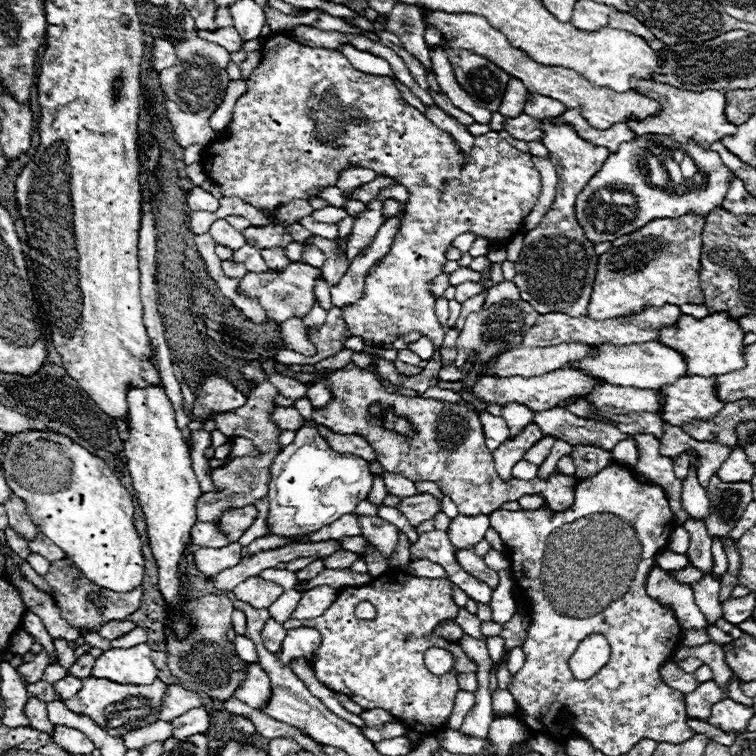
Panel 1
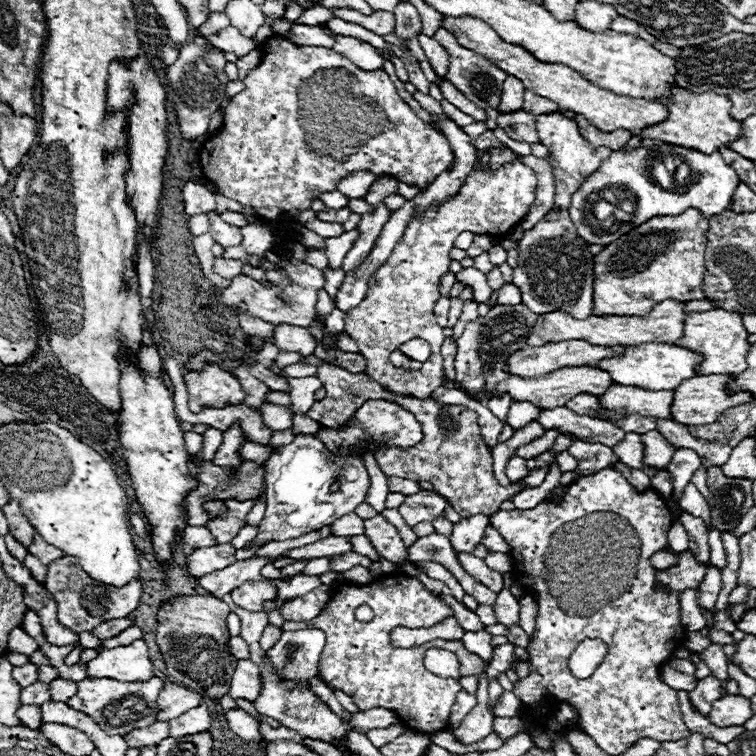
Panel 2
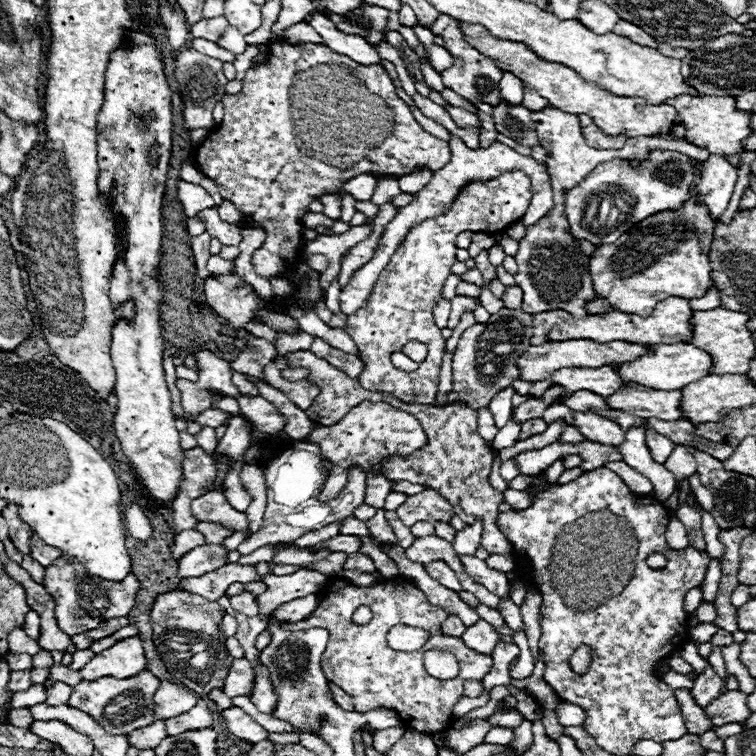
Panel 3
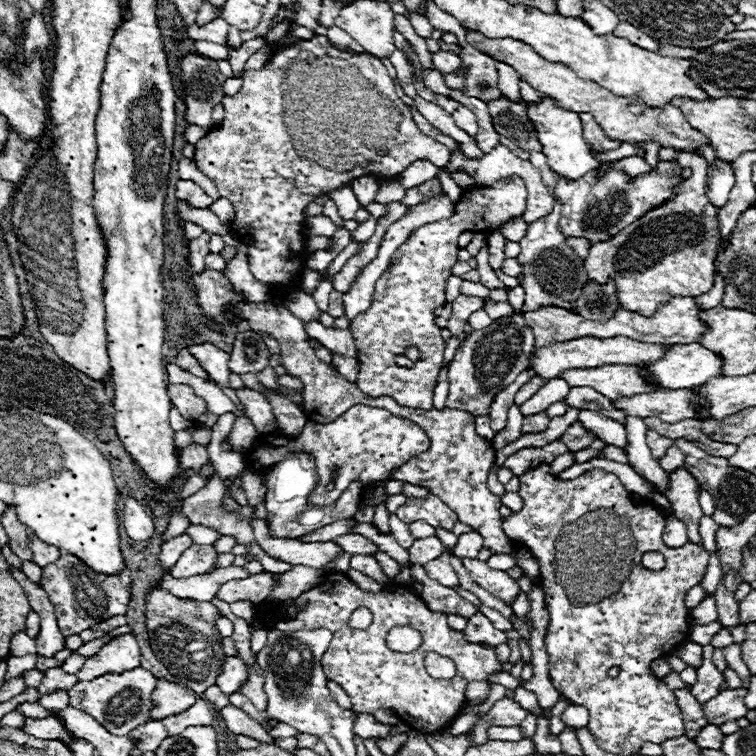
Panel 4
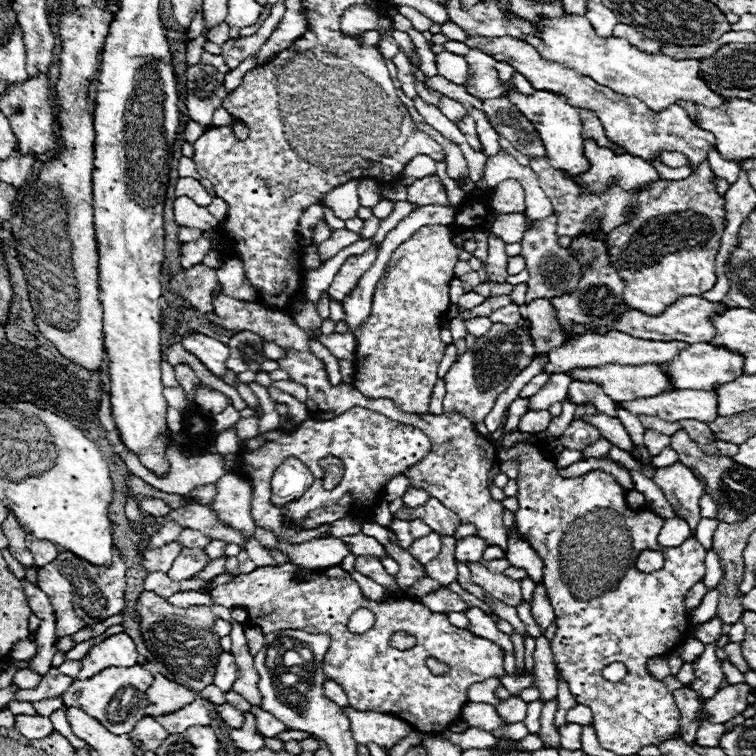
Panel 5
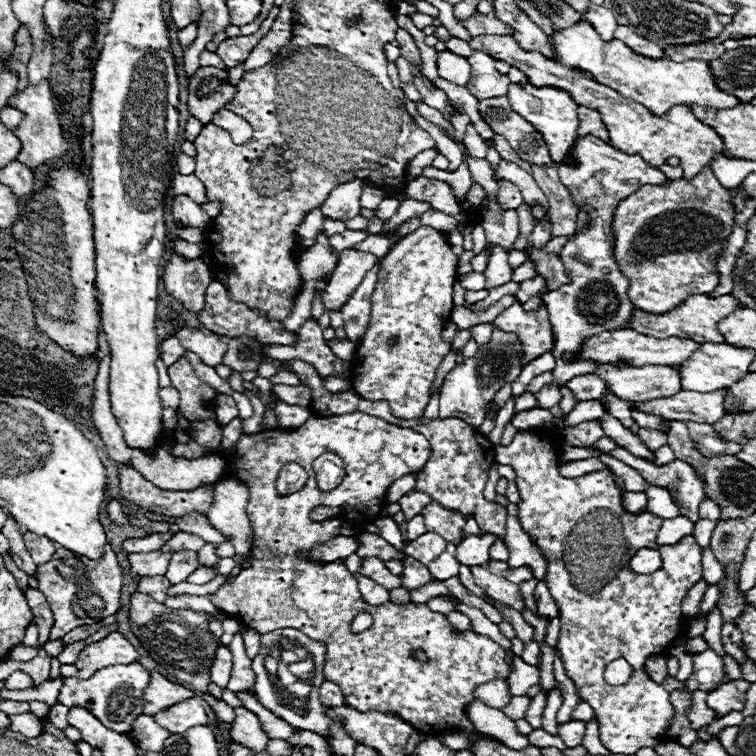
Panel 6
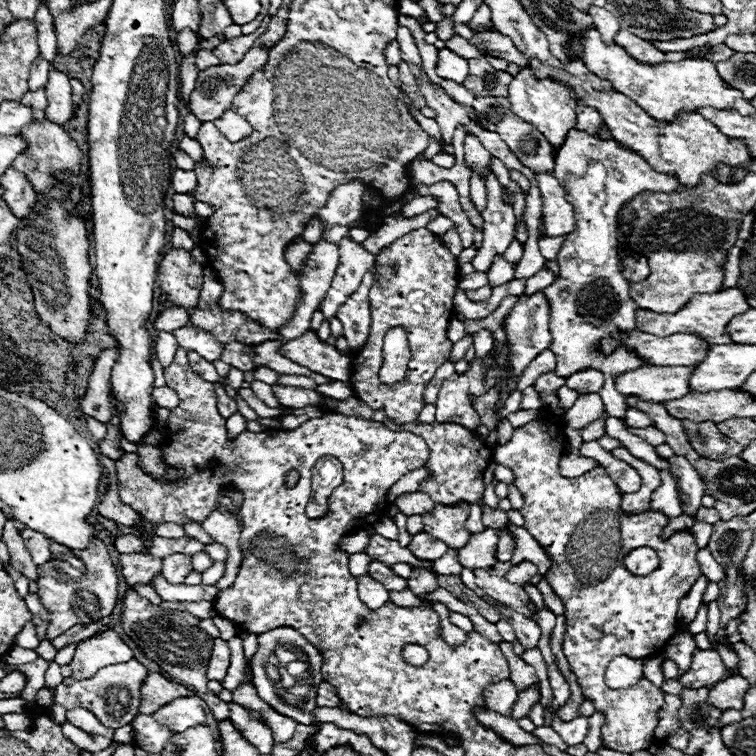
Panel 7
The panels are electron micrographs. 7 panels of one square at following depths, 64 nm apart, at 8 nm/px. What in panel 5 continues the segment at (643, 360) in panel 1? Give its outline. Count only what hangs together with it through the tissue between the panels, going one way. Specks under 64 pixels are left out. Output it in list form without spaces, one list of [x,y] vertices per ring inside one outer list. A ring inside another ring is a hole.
[[[696,344],[696,346],[690,346],[684,354],[680,354],[680,358],[676,358],[676,362],[666,362],[662,368],[668,372],[668,376],[676,388],[710,392],[716,386],[720,386],[724,382],[732,382],[744,374],[744,356],[730,352],[726,348],[720,348],[720,346]]]

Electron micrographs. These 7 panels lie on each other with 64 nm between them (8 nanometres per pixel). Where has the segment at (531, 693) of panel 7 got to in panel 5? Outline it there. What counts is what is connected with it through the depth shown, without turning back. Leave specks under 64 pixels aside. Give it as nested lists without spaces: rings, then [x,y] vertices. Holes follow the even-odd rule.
[[[510,696],[504,704],[502,704],[502,708],[504,708],[504,712],[498,712],[506,722],[510,722],[510,724],[514,724],[514,722],[522,722],[524,718],[526,718],[526,702],[522,700],[522,698],[518,698],[518,696]]]

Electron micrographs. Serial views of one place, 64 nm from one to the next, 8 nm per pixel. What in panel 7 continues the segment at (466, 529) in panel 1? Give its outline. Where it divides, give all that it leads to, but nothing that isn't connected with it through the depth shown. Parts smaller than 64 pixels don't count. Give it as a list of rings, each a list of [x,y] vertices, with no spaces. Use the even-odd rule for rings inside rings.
[[[486,528],[484,532],[472,534],[468,540],[468,546],[464,550],[458,550],[458,560],[464,568],[470,570],[490,570],[496,560],[496,546],[498,546],[498,534],[492,528]]]

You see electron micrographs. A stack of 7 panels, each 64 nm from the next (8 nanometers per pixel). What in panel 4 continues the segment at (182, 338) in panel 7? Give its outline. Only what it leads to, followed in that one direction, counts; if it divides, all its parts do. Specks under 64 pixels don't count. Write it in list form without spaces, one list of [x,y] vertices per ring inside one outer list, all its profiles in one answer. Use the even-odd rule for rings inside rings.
[[[204,342],[204,344],[190,344],[188,346],[188,352],[196,356],[196,360],[202,364],[202,368],[208,372],[210,380],[220,384],[220,386],[228,386],[228,376],[230,376],[230,370],[228,370],[228,358],[230,354],[220,350],[218,346],[210,344],[210,342]]]

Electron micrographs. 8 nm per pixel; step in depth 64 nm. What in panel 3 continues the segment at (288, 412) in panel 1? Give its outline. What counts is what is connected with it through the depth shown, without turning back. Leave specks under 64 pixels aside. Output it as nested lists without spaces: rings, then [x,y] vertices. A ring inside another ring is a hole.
[[[238,394],[238,404],[242,414],[248,416],[248,420],[254,424],[258,432],[264,434],[278,434],[284,428],[284,418],[278,414],[278,410],[262,396],[244,396]]]

